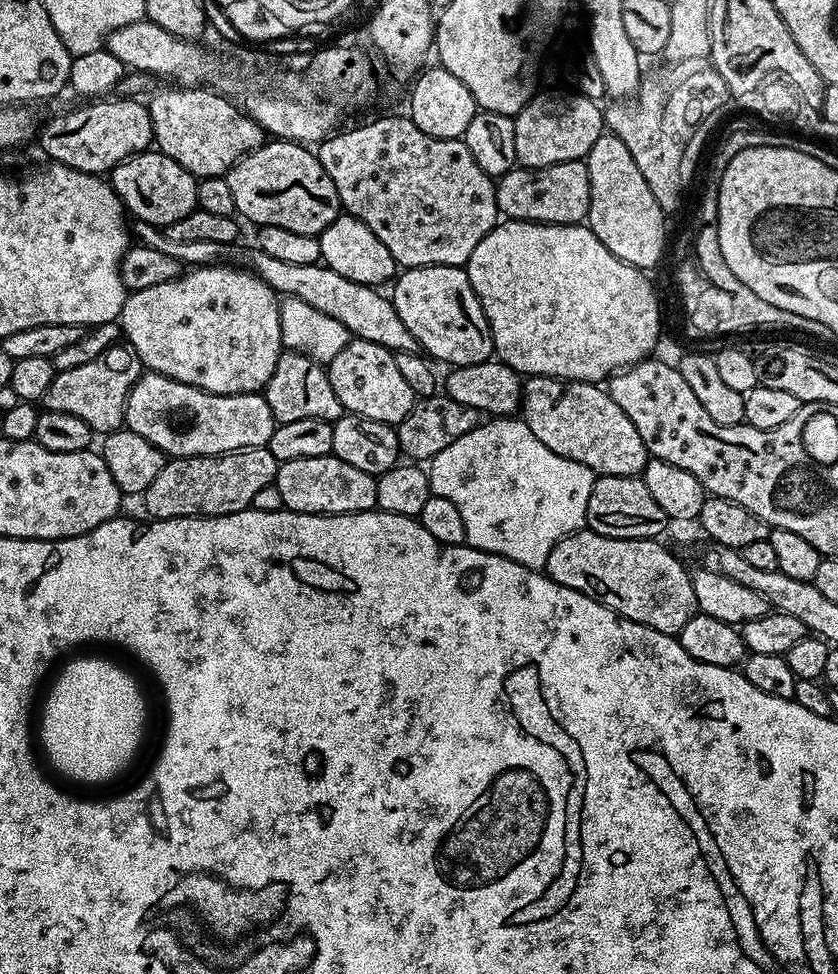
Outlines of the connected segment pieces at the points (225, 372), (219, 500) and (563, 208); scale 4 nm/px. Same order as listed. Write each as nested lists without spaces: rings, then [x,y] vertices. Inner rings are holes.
[[[220,262],[193,267],[170,282],[131,293],[120,311],[118,328],[122,336],[128,339],[125,340],[127,347],[136,351],[141,365],[147,371],[223,396],[263,393],[264,387],[270,382],[270,374],[274,374],[274,366],[278,366],[282,351],[280,300],[277,293],[250,270],[240,266],[225,266]]]
[[[243,448],[220,456],[177,456],[158,470],[158,478],[142,493],[152,520],[183,516],[225,516],[251,509],[254,494],[276,479],[278,462],[268,448]]]
[[[584,160],[558,162],[545,168],[517,166],[495,181],[496,206],[501,217],[529,220],[535,224],[579,224],[587,221],[590,210],[590,174]]]

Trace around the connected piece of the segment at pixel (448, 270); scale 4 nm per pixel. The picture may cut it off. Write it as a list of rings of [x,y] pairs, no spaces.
[[[431,264],[425,268],[404,268],[391,288],[390,299],[394,310],[398,310],[398,318],[402,318],[406,330],[414,334],[417,345],[433,361],[459,366],[493,359],[492,331],[463,267]]]

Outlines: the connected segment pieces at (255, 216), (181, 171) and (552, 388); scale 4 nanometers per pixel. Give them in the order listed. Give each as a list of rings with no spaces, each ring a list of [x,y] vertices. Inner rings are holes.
[[[279,138],[269,139],[260,147],[249,152],[239,160],[231,170],[226,173],[230,182],[230,191],[234,198],[234,206],[241,217],[253,220],[253,225],[269,224],[270,226],[283,226],[286,230],[294,230],[297,234],[310,234],[319,236],[341,215],[342,205],[338,198],[338,190],[326,174],[322,162],[316,157],[315,151],[309,150],[305,145]]]
[[[159,150],[140,152],[117,164],[110,173],[110,183],[125,209],[131,215],[133,212],[136,220],[144,220],[148,224],[167,226],[197,209],[197,177]]]
[[[529,376],[522,384],[522,419],[546,450],[586,466],[596,476],[640,476],[650,459],[634,422],[600,384]]]

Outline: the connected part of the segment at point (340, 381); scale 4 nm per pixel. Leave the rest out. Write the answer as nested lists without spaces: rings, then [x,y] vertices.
[[[349,339],[348,345],[338,350],[326,365],[326,371],[330,386],[334,386],[334,394],[338,394],[338,402],[342,402],[345,413],[354,416],[365,416],[374,422],[395,426],[410,414],[418,399],[402,379],[391,350],[369,340]]]

